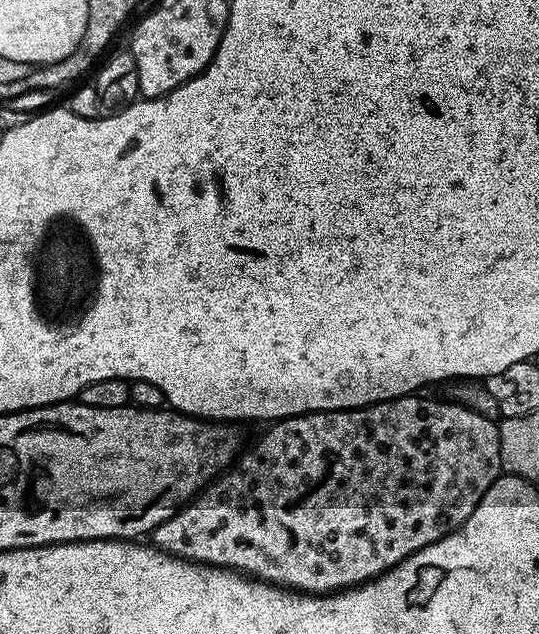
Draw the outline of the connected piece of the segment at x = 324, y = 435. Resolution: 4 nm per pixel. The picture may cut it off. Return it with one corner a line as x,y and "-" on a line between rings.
423,395
395,397
392,401
361,405
357,409
325,409
321,413
303,413
299,417
284,417
274,422
268,428
271,430
248,453
246,450
226,472
216,477
186,505
176,509
172,517
151,530
150,540
155,548
182,561
213,565
217,569
233,569
248,577
300,593
333,593
380,577
385,570
400,565
409,555
421,551
454,529
460,529
465,519
473,515
473,507
481,503
485,491
489,491
489,487
493,487
495,480
503,473
499,426
494,420
491,422
485,414
466,409
463,405
426,401
419,396

